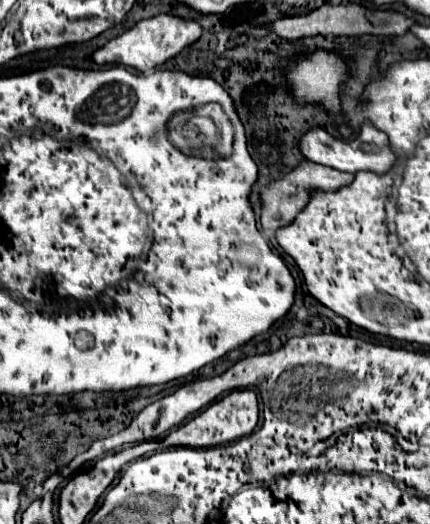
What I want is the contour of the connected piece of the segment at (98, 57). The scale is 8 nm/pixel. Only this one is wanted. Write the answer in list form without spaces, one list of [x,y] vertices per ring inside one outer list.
[[[159,13],[155,17],[141,19],[131,29],[127,29],[123,35],[107,41],[101,49],[97,49],[93,53],[93,61],[97,61],[99,65],[121,63],[121,65],[135,67],[137,71],[151,71],[153,67],[175,57],[183,47],[195,43],[201,37],[201,33],[203,33],[203,27],[197,21],[181,19],[181,17],[175,17],[169,13]]]

